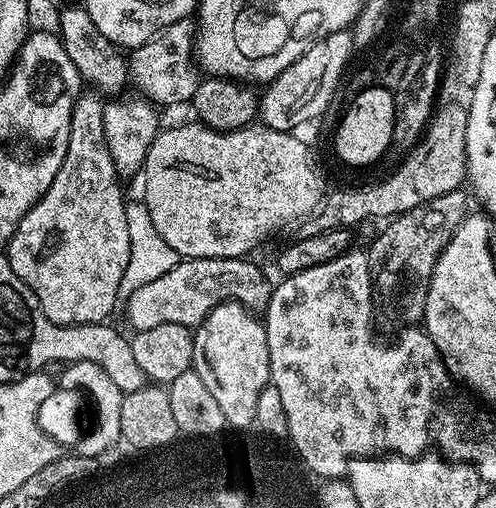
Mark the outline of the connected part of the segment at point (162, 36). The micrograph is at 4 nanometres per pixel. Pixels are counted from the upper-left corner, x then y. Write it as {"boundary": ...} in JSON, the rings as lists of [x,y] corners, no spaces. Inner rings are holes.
{"boundary":[[[191,18],[176,21],[161,31],[150,42],[135,48],[128,57],[129,78],[141,96],[157,106],[191,104],[194,89],[198,89],[202,72],[194,54],[197,24]]]}

